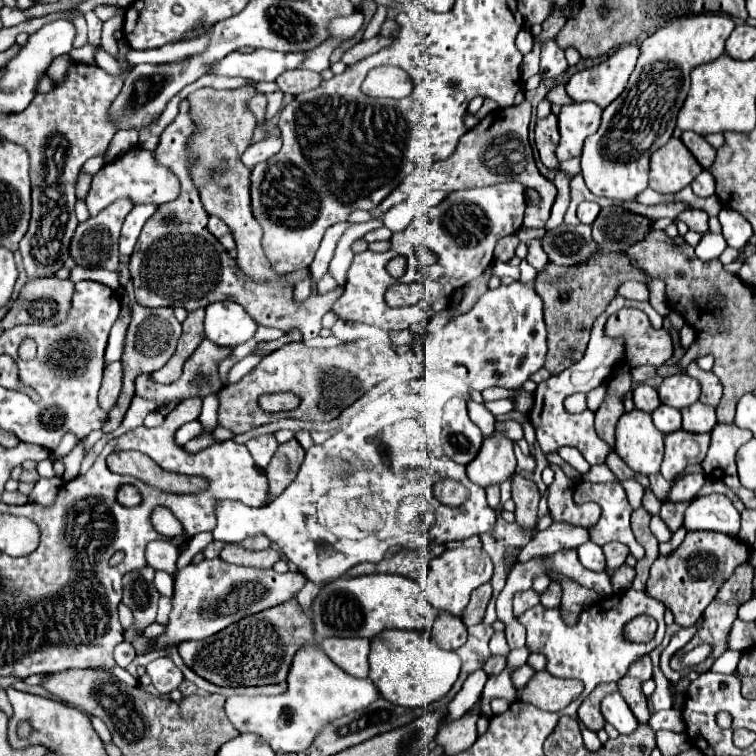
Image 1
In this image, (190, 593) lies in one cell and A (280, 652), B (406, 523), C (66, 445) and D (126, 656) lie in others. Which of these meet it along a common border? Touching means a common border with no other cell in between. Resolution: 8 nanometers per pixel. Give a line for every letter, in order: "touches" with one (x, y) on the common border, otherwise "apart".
A: touches (236, 622)
B: touches (303, 574)
C: apart
D: apart

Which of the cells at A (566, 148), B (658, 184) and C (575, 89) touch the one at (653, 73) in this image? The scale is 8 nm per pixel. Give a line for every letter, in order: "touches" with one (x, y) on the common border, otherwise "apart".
A: touches (593, 133)
B: touches (651, 157)
C: touches (636, 63)

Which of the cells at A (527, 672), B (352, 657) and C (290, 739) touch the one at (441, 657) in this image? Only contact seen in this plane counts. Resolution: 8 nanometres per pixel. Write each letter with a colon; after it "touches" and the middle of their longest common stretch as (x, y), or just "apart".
A: apart
B: touches (368, 658)
C: touches (374, 685)

